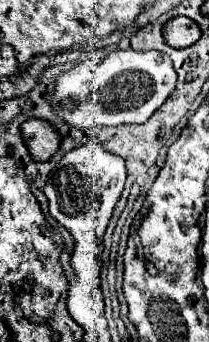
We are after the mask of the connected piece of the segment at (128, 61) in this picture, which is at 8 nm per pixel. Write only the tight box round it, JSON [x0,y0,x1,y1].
[51,51,177,129]

